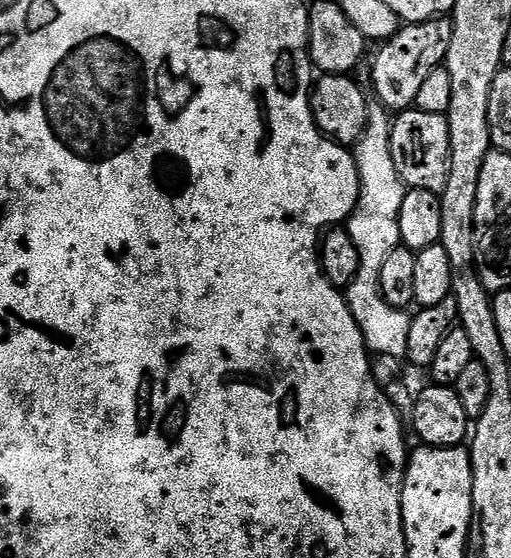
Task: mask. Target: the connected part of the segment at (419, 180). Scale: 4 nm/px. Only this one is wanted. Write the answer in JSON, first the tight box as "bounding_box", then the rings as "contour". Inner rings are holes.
{"bounding_box":[390,106,450,194],"contour":[[[416,106],[397,113],[390,126],[390,145],[392,146],[392,162],[396,162],[396,174],[400,174],[407,189],[419,188],[439,194],[446,189],[450,173],[450,122],[445,115],[428,114]]]}

